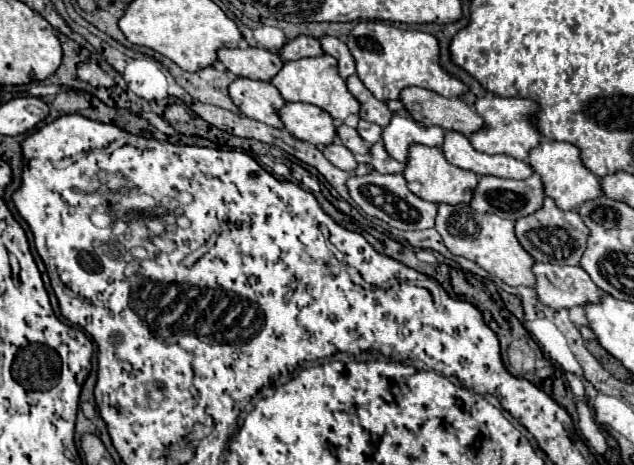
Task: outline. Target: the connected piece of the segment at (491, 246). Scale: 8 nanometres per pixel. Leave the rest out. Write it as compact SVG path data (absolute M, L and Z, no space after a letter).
M438 204L436 224L434 228L442 236L444 246L454 254L468 258L482 266L492 276L500 278L508 286L534 286L532 266L534 260L530 254L522 250L514 236L514 222L498 218L494 214L478 214L472 210L470 204Z

